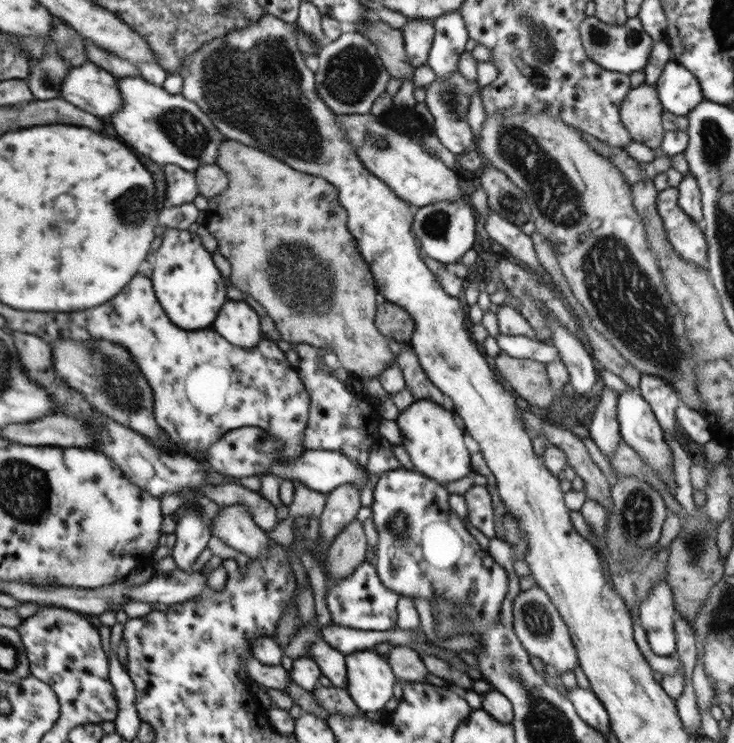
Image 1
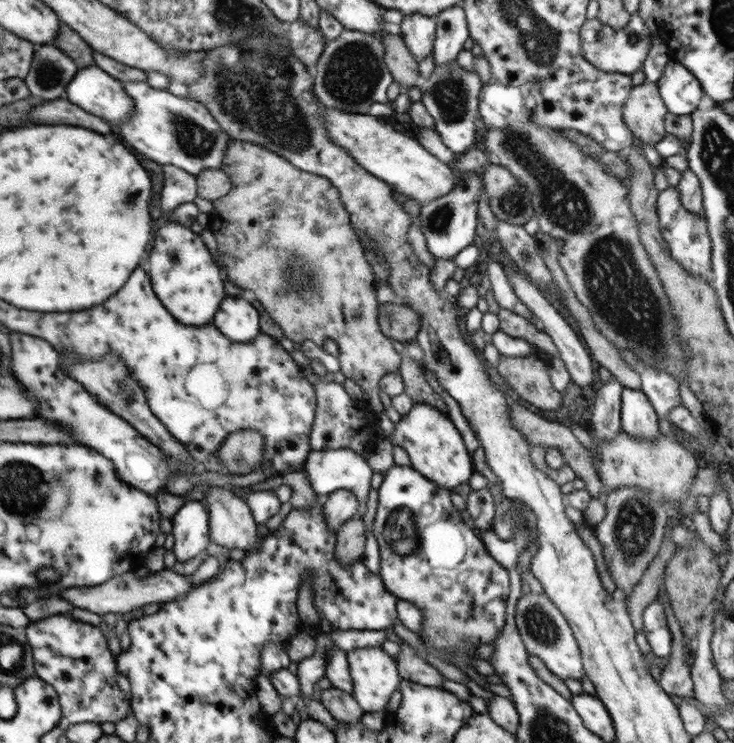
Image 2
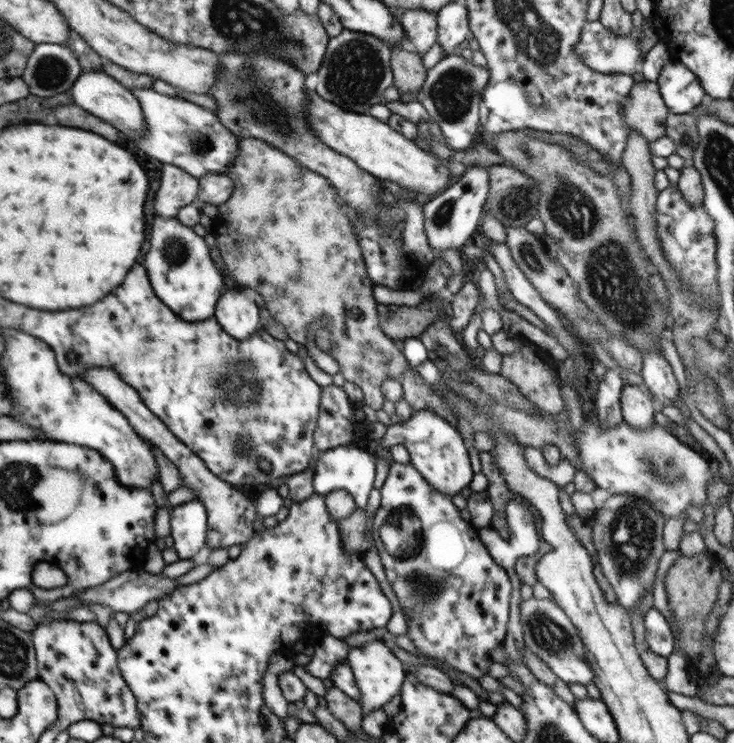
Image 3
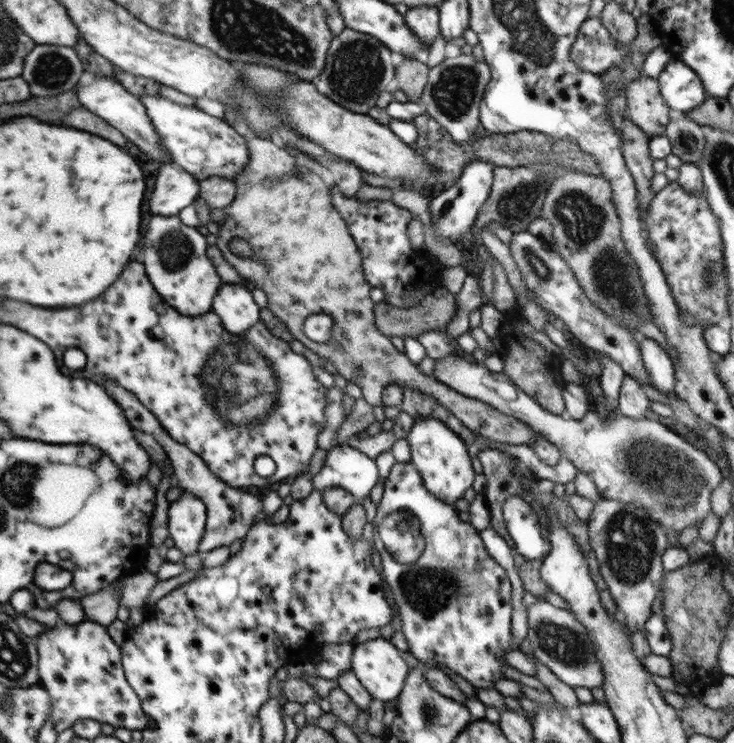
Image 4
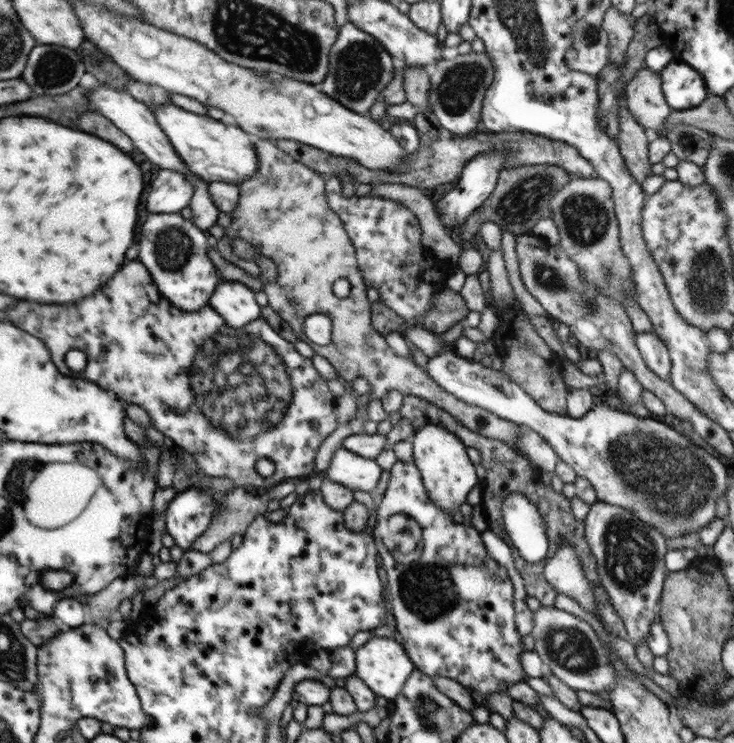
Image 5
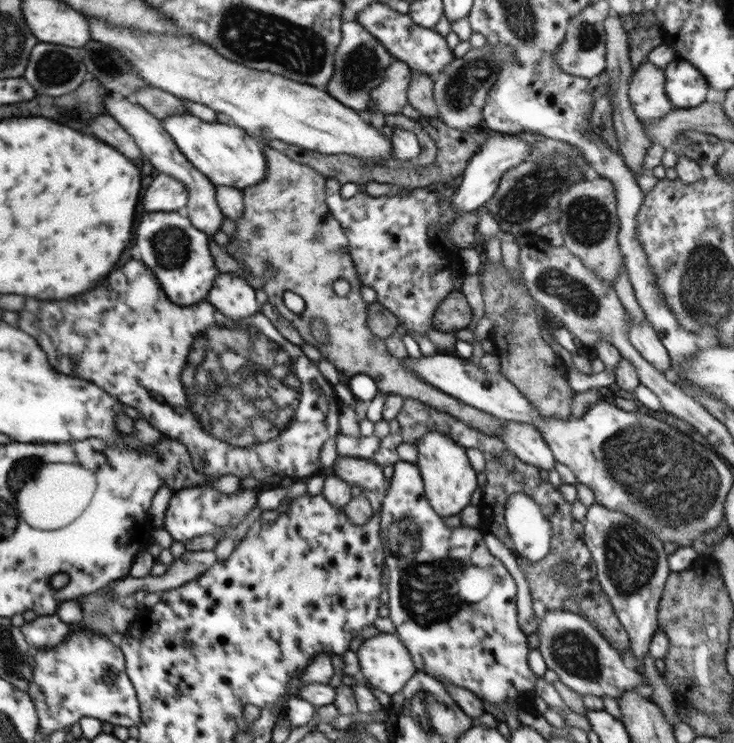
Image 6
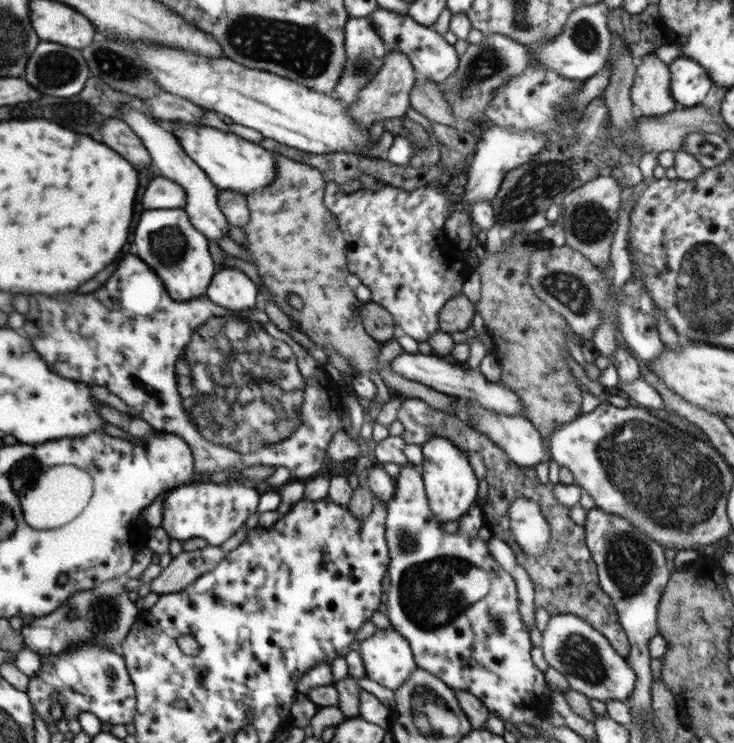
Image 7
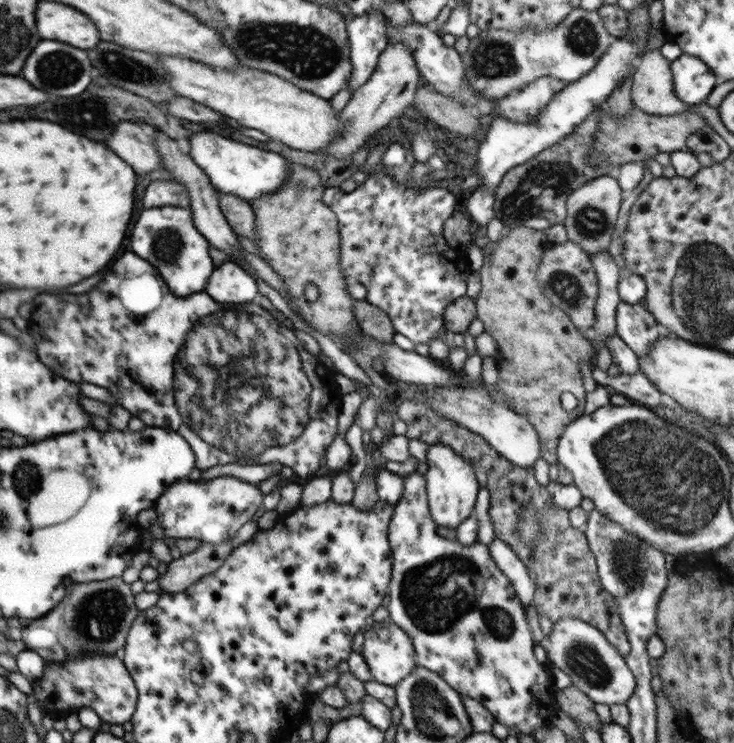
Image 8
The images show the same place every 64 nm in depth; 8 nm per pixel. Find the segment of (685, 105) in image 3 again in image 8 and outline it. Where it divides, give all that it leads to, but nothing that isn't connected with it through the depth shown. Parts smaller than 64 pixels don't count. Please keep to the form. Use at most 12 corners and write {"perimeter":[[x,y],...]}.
{"perimeter":[[682,53],[670,68],[676,96],[705,102],[718,83],[696,56]]}

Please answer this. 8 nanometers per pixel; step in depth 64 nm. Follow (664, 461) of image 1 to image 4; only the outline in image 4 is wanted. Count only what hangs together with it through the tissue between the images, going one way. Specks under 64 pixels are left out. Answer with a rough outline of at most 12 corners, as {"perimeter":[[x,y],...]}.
{"perimeter":[[626,375],[618,397],[620,414],[646,419],[650,401]]}

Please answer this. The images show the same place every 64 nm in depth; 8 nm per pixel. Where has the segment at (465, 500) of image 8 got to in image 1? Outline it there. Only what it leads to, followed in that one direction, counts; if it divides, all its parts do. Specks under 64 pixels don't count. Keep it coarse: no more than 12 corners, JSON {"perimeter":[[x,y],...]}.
{"perimeter":[[415,400],[395,421],[413,468],[445,486],[470,474],[450,407]]}

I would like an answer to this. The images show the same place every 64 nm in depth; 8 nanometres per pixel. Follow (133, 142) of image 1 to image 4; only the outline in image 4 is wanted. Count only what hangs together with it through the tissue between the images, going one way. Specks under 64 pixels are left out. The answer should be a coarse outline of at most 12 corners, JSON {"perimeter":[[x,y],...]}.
{"perimeter":[[139,98],[170,160],[198,181],[250,163],[248,137],[200,110]]}

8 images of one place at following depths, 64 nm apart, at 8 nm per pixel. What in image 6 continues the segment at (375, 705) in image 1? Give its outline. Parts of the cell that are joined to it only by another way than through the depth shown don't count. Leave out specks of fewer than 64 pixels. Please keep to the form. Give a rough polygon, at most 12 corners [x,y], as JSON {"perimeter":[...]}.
{"perimeter":[[396,634],[364,640],[361,676],[390,696],[417,671]]}

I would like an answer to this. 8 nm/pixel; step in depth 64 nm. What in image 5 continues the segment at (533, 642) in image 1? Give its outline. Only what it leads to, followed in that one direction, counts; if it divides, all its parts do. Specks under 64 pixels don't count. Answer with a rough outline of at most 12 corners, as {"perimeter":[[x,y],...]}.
{"perimeter":[[554,605],[530,635],[572,690],[610,692],[616,672],[592,626]]}

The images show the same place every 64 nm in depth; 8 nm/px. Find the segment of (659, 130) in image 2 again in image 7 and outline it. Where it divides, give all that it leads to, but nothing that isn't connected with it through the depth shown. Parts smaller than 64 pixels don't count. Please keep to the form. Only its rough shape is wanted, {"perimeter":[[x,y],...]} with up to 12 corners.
{"perimeter":[[654,52],[636,67],[630,96],[641,116],[680,108],[669,65]]}

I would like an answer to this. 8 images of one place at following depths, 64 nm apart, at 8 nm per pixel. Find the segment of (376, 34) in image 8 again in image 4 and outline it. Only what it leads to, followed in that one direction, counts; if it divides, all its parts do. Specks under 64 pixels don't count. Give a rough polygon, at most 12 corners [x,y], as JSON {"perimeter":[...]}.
{"perimeter":[[345,27],[315,85],[367,114],[394,80],[391,50]]}

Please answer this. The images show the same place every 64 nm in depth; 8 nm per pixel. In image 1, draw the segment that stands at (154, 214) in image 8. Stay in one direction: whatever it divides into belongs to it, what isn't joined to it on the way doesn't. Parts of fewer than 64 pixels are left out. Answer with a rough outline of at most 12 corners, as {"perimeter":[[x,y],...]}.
{"perimeter":[[165,228],[153,288],[170,320],[212,327],[226,286],[196,233]]}

